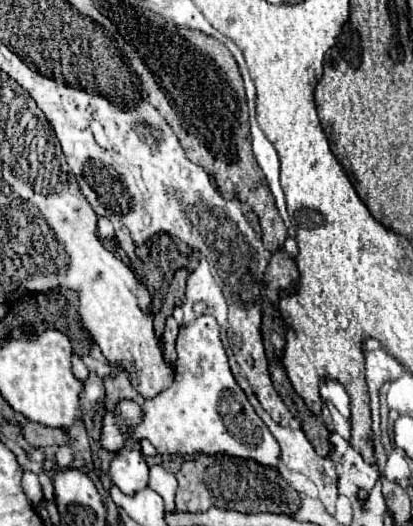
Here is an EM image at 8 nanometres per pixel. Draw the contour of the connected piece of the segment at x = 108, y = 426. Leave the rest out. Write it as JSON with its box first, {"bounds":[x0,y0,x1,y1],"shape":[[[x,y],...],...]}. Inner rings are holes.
{"bounds":[102,412,124,452],"shape":[[[106,412],[104,416],[104,426],[102,426],[102,446],[110,452],[118,450],[120,446],[124,444],[124,438],[122,434],[118,432],[118,426],[114,422],[114,414],[112,412]]]}

